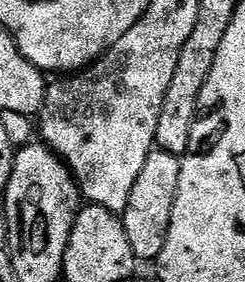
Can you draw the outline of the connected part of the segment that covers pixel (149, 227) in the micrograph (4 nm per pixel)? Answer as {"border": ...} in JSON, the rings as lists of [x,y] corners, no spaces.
{"border":[[[154,148],[146,156],[146,164],[142,164],[142,172],[138,172],[134,188],[130,188],[130,200],[126,200],[122,221],[126,228],[126,240],[130,240],[130,248],[141,263],[148,262],[151,258],[152,261],[159,259],[166,244],[178,192],[178,180],[182,173],[180,162],[177,155]]]}

